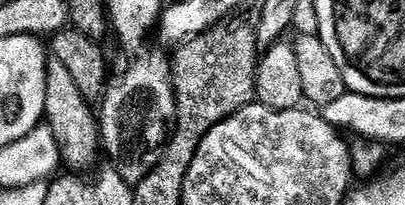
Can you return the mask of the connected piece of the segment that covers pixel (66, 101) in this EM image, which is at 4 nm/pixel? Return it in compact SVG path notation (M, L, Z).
M53 59L48 62L49 70L47 71L47 99L45 100L45 115L44 120L49 126L51 135L55 137L55 143L61 152L61 165L64 166L70 174L85 175L89 168L97 161L97 156L100 158L103 153L101 143L101 130L99 128L98 118L89 110L90 102L84 95L81 94L81 89L75 87L75 79L71 79L71 74L68 73L67 67L63 67L63 63L59 63Z

